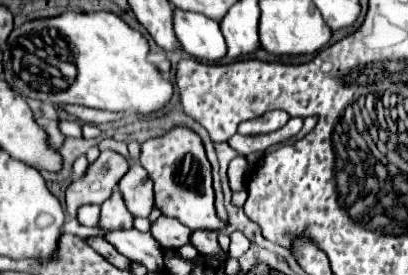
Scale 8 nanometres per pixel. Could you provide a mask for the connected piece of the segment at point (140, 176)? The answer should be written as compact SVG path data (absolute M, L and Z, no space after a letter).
M133 164L119 180L119 192L133 216L147 218L153 210L153 184L141 164Z

